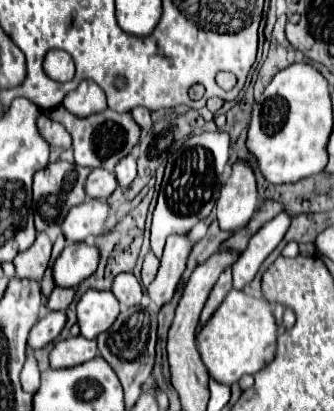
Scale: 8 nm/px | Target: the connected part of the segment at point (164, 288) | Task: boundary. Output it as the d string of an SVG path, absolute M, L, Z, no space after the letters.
M186 235L168 237L166 247L164 247L164 255L162 255L162 261L160 261L158 275L146 289L146 295L152 299L152 303L158 309L172 299L174 289L176 289L176 285L178 285L178 281L180 281L180 277L186 269L188 253L190 253L190 245L188 245Z

